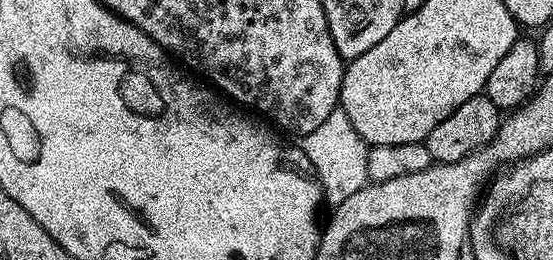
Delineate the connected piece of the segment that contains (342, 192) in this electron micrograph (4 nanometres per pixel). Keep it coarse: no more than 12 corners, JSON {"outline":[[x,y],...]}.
{"outline":[[339,107],[304,134],[326,206],[370,184],[366,145]]}

